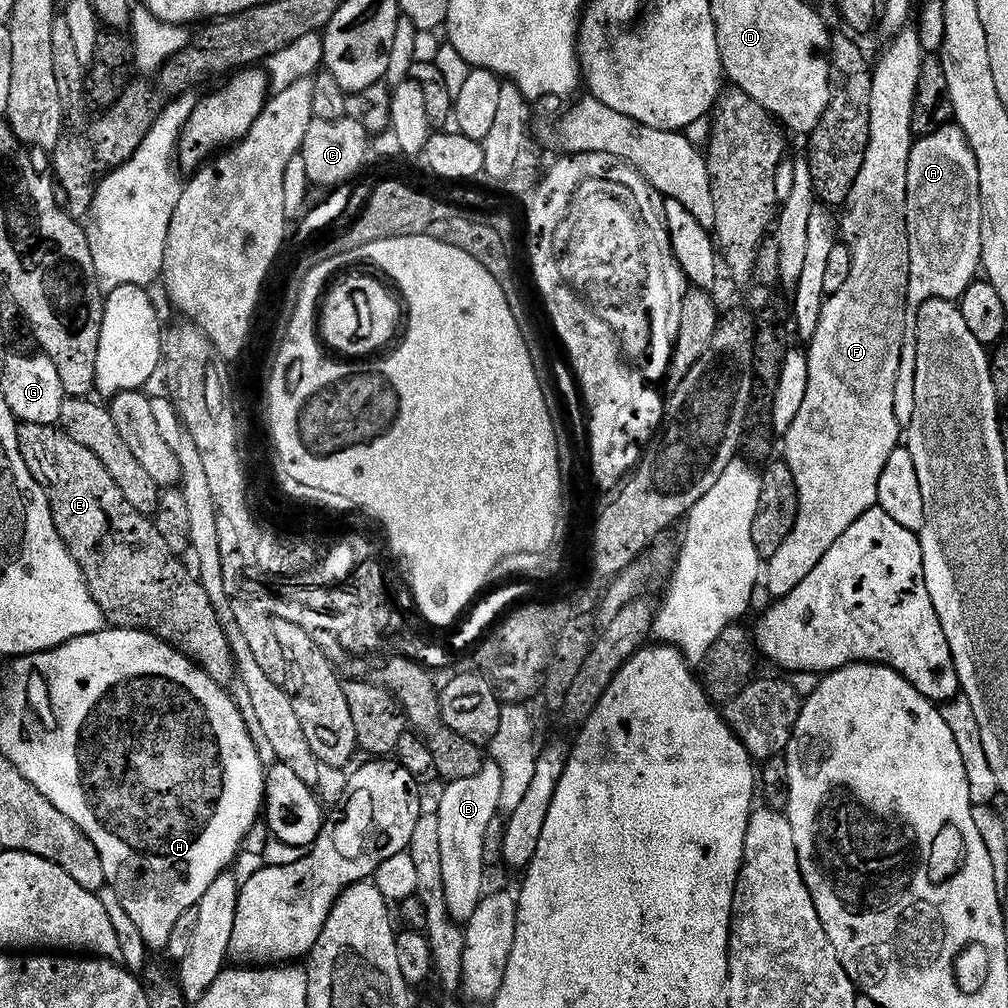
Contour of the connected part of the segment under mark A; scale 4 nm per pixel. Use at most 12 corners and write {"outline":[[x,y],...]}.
{"outline":[[959,125],[907,166],[908,311],[981,271],[978,162]]}

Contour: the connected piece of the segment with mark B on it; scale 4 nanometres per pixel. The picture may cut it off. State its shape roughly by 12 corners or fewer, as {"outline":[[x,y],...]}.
{"outline":[[502,770],[451,781],[435,809],[449,918],[486,895],[482,842]]}

